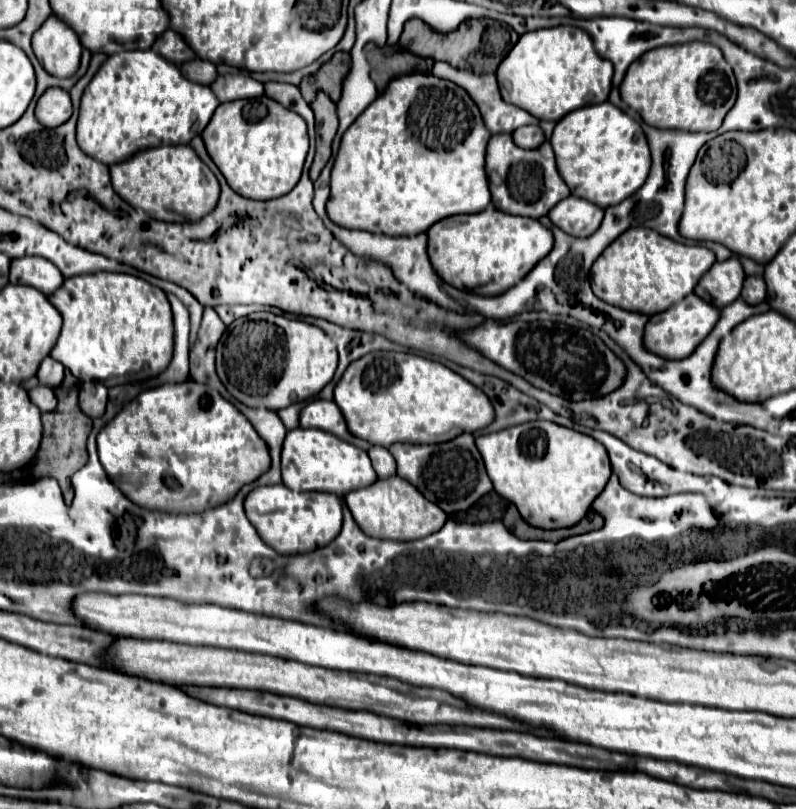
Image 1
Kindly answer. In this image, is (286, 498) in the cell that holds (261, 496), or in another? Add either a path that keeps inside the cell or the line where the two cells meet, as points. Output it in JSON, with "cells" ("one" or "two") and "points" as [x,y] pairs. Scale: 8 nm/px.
{"cells":"one","points":[[273,494]]}

